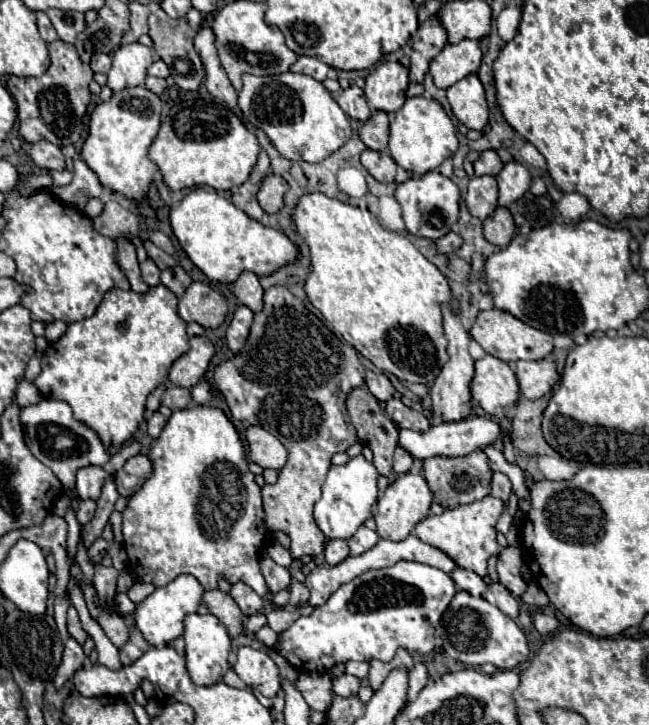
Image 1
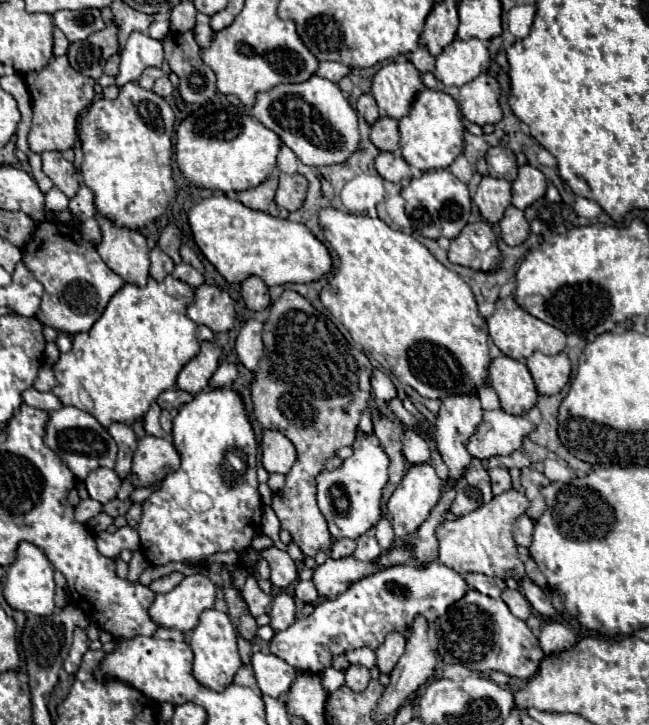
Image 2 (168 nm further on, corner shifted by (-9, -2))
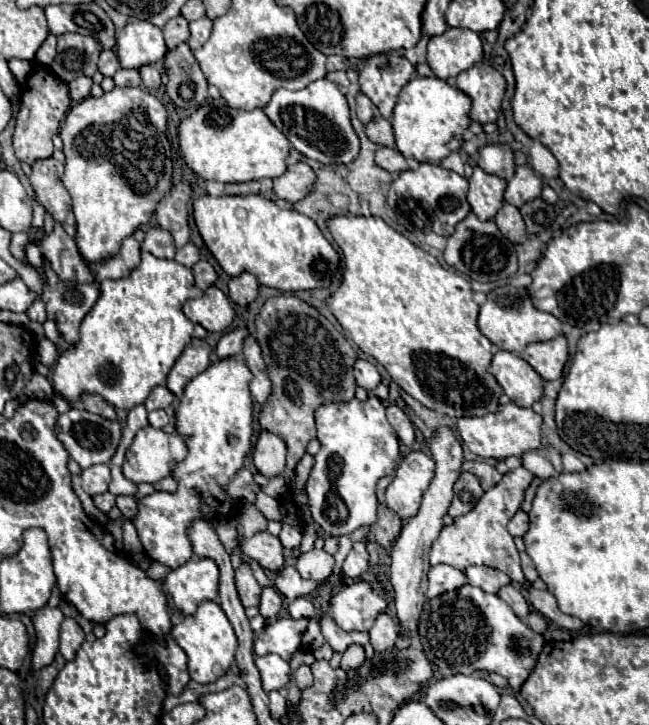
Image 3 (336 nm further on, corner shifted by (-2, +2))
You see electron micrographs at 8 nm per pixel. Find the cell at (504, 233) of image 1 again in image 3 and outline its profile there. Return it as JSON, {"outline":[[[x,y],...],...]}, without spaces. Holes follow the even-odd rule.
{"outline":[[[503,204],[503,208],[497,212],[495,216],[495,224],[501,228],[501,234],[505,238],[509,238],[515,244],[521,244],[527,240],[527,230],[525,230],[525,222],[519,214],[519,210],[511,204]]]}

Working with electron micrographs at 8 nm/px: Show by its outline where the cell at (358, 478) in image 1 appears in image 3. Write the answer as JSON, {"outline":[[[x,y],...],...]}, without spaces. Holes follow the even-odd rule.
{"outline":[[[369,396],[365,402],[359,402],[357,398],[347,402],[329,402],[317,408],[315,422],[317,440],[321,442],[321,448],[315,454],[315,464],[305,488],[309,498],[309,510],[315,524],[321,526],[325,536],[343,536],[361,526],[371,526],[377,520],[375,486],[379,478],[393,474],[399,460],[399,440],[385,418],[385,406],[375,396]]]}

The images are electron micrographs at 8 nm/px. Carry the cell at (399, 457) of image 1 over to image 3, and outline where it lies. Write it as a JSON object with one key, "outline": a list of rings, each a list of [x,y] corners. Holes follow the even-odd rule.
{"outline":[[[389,404],[389,406],[387,406],[387,420],[389,420],[389,424],[393,426],[393,430],[397,432],[399,440],[401,440],[405,446],[411,446],[413,440],[415,440],[413,424],[409,422],[409,418],[405,416],[405,412],[403,412],[397,404]]]}

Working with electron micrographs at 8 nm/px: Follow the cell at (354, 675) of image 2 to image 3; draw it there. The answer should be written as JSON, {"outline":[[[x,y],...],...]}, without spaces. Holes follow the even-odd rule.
{"outline":[[[351,644],[341,658],[341,668],[351,670],[351,668],[359,668],[365,662],[365,650],[359,644]]]}

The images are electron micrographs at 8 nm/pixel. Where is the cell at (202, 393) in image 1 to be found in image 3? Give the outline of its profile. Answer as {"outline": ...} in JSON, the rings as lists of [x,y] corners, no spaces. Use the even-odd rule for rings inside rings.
{"outline":[[[235,328],[227,334],[223,334],[223,338],[217,344],[217,358],[227,358],[227,356],[239,356],[243,352],[243,342],[247,338],[249,330],[247,328]]]}

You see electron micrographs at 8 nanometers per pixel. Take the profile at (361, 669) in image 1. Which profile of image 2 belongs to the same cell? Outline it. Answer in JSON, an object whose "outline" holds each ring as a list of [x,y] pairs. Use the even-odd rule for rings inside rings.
{"outline":[[[358,648],[356,652],[348,652],[346,658],[354,666],[364,666],[364,668],[374,668],[376,666],[376,654],[370,648]]]}

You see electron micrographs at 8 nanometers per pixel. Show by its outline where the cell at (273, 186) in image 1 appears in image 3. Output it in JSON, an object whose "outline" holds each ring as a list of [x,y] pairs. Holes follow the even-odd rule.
{"outline":[[[297,162],[287,168],[287,172],[273,180],[273,190],[277,198],[299,202],[315,186],[315,172],[307,162]]]}

